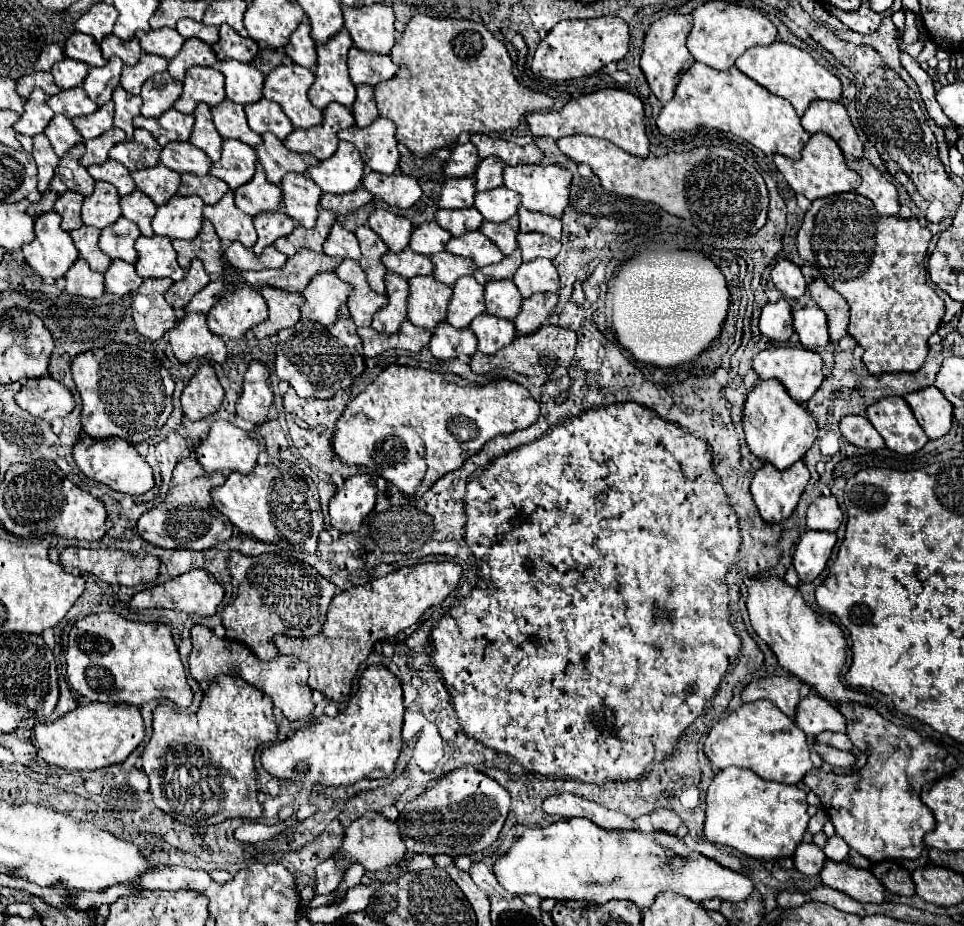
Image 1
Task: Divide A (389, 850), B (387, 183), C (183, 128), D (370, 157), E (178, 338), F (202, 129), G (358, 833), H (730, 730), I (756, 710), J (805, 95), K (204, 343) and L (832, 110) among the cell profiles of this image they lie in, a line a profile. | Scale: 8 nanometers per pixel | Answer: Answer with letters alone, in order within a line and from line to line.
A G
B
C
D
E K
F
H I
J
L

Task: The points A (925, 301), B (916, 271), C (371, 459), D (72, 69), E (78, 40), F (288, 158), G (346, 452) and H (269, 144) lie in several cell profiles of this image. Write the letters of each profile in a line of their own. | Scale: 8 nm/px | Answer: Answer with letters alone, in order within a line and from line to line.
A B
C G
D
E
F H

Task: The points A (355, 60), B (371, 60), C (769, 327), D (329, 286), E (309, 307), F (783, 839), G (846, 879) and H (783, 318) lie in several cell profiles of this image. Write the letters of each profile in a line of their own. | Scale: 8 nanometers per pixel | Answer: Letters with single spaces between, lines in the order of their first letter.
A B
C H
D E
F
G

